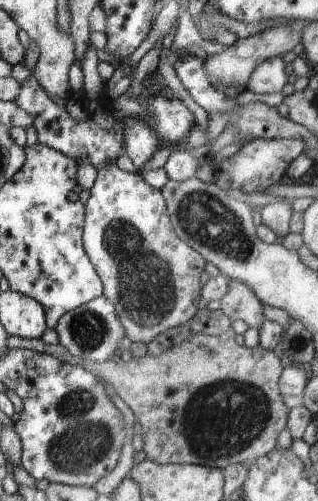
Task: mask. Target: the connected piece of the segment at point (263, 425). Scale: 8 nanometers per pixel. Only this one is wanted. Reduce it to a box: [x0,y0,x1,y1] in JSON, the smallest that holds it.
[81,329,289,468]

